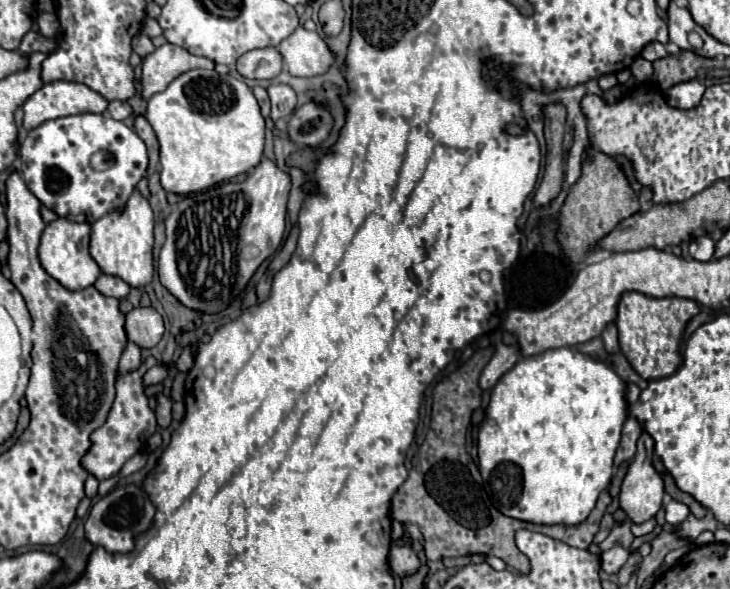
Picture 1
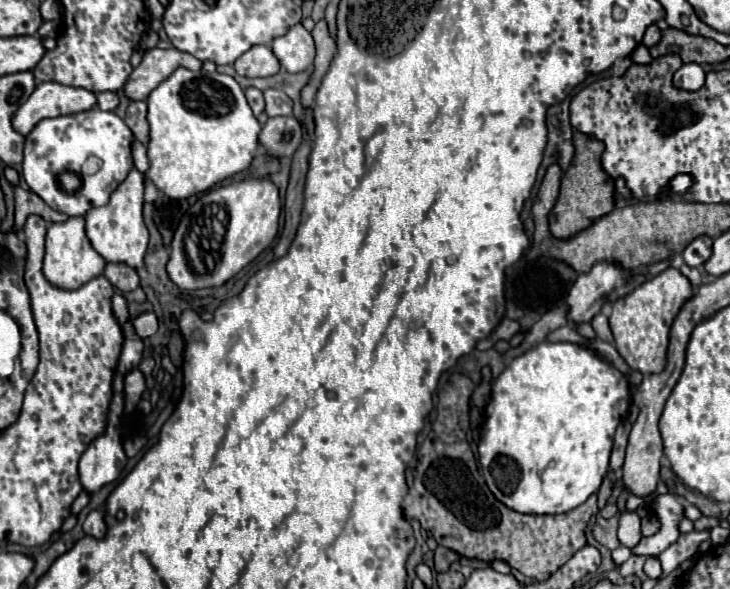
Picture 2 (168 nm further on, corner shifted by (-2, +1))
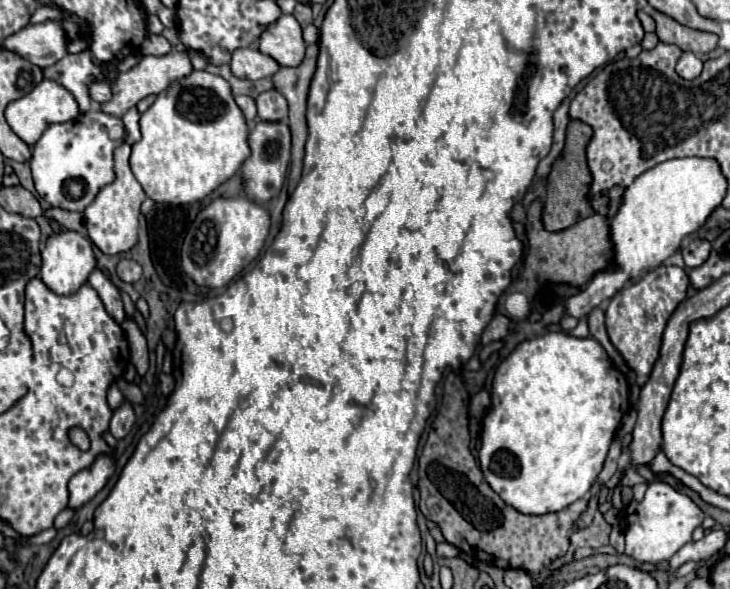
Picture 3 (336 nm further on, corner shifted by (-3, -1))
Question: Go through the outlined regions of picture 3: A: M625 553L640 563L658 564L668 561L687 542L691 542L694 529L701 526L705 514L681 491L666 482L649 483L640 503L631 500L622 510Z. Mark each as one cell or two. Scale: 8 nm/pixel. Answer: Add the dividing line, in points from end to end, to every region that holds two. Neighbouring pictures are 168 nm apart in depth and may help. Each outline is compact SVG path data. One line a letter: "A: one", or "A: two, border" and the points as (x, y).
A: one

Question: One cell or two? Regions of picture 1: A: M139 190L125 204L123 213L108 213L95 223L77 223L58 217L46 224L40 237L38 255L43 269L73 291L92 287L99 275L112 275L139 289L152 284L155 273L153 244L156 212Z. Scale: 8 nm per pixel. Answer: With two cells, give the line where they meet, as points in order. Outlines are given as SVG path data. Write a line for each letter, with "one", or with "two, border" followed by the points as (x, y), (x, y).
A: two, border (91, 224), (89, 254), (102, 273)

